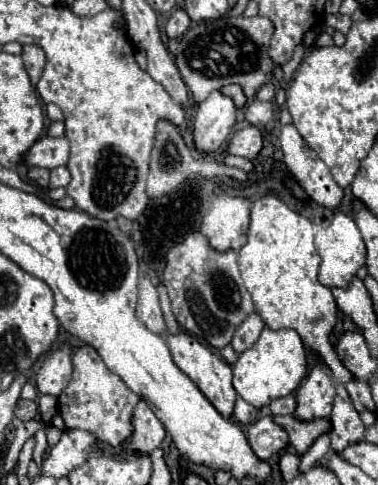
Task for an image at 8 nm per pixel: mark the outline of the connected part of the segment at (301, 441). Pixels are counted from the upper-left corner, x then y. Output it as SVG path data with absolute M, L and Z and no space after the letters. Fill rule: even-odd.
M273 415L271 417L285 433L289 435L289 443L297 449L299 455L303 455L311 443L331 429L329 419L313 419L313 421L301 421L295 415Z

